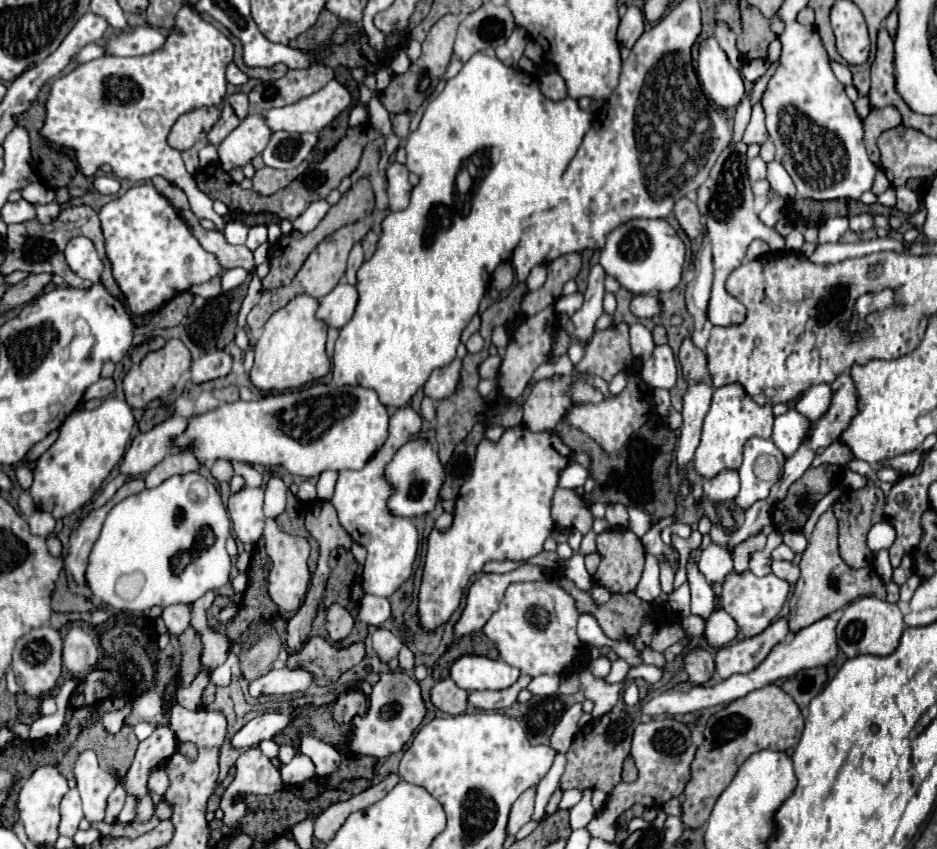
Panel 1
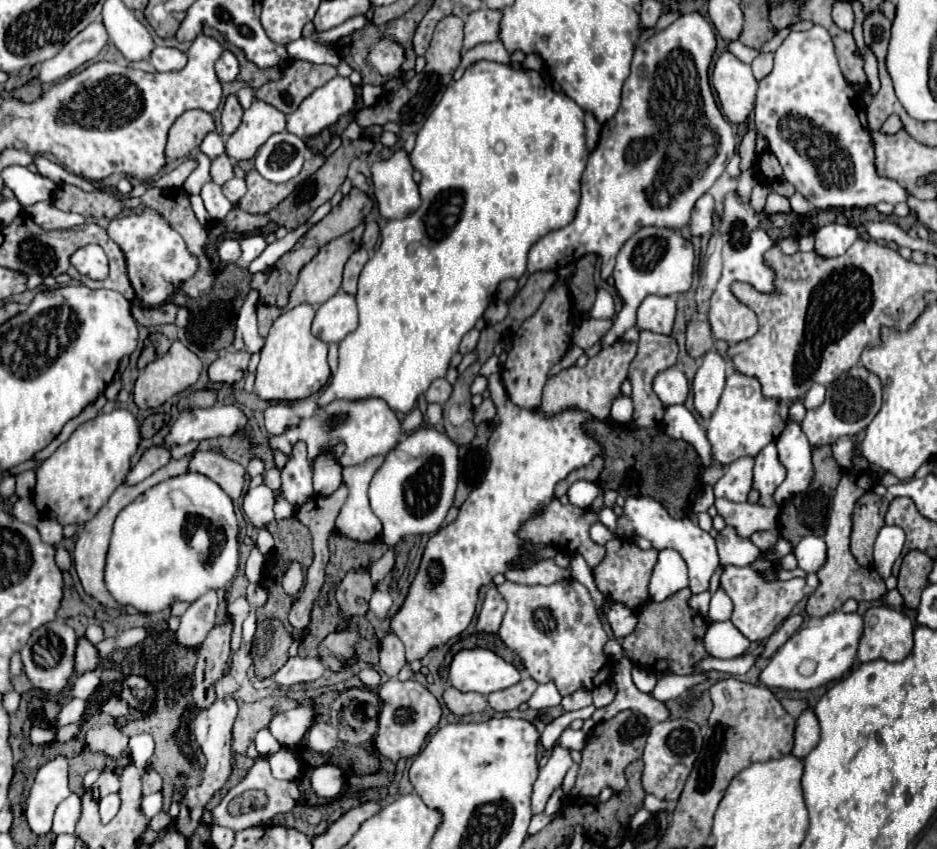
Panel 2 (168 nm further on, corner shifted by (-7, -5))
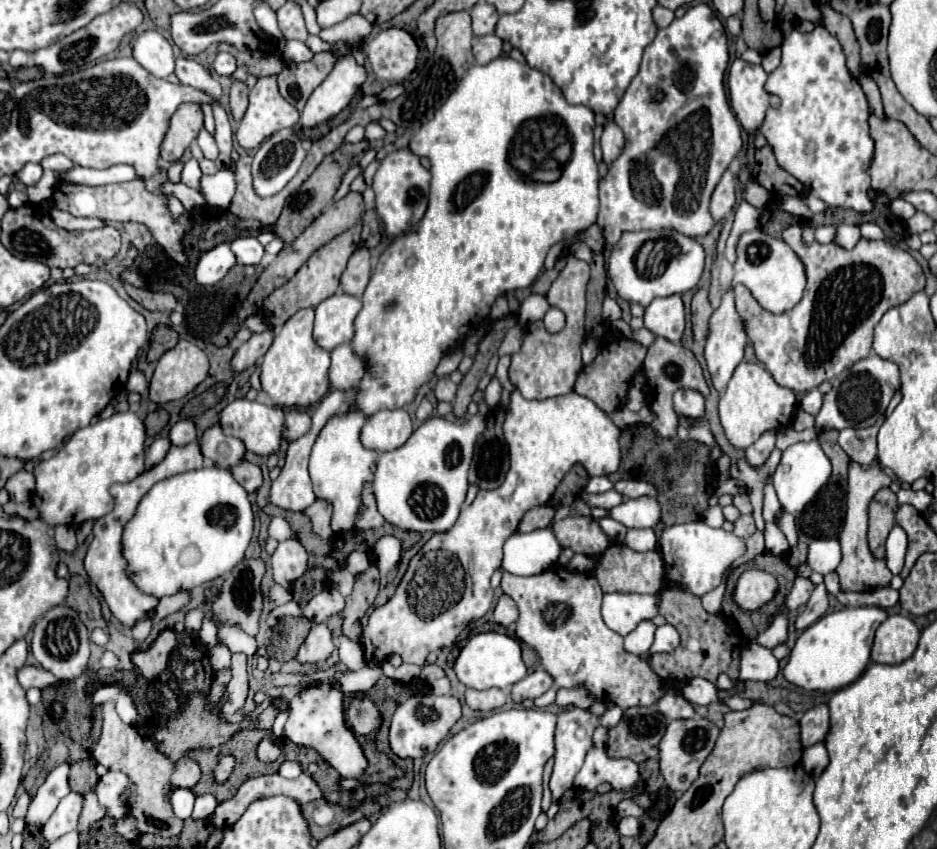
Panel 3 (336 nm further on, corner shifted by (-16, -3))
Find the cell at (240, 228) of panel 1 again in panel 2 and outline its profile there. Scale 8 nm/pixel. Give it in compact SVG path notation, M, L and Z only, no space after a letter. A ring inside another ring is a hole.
M227 238L221 242L219 246L219 258L223 264L231 264L231 262L237 262L241 256L239 252L239 240L237 238Z

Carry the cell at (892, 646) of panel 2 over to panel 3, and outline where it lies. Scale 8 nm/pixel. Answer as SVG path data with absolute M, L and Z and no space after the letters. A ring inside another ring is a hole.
M900 614L888 616L886 622L876 630L872 646L872 662L880 664L900 664L908 660L918 646L920 630L910 618Z

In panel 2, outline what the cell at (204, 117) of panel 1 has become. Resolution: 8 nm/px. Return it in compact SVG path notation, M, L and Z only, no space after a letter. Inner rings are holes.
M203 110L183 112L169 130L169 140L165 148L167 158L175 160L187 156L191 150L199 148L203 138L213 130L215 130L215 122L209 112Z

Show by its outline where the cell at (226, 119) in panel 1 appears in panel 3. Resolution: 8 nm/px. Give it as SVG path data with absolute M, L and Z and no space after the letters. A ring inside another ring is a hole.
M232 80L230 88L230 110L234 120L240 120L248 108L248 86L240 80Z

